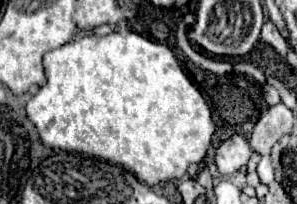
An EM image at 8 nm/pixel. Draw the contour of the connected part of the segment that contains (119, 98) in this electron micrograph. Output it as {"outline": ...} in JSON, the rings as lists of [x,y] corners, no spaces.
{"outline":[[[132,30],[123,32],[123,34],[121,32],[113,32],[113,34],[107,34],[107,36],[85,36],[85,38],[67,42],[67,44],[63,44],[57,50],[47,52],[43,62],[45,62],[47,82],[39,88],[39,92],[35,96],[29,98],[25,110],[27,110],[29,120],[39,130],[39,136],[41,136],[41,140],[43,140],[45,146],[103,158],[103,160],[107,160],[111,164],[123,166],[125,170],[133,172],[137,176],[137,180],[143,182],[143,184],[147,184],[147,186],[155,186],[159,182],[169,182],[173,178],[181,178],[191,164],[199,164],[205,158],[207,148],[211,146],[211,140],[213,140],[213,132],[215,132],[215,124],[211,120],[211,110],[209,110],[205,98],[201,96],[199,88],[183,72],[179,60],[175,58],[173,50],[167,44],[161,44],[161,42],[155,42],[155,40],[149,40],[149,38],[143,38],[143,36],[139,36],[137,32]]]}

